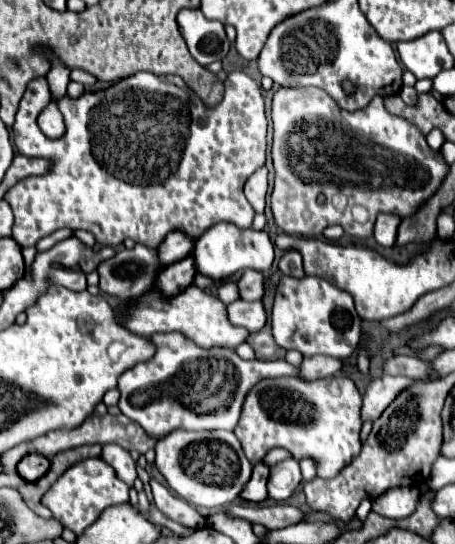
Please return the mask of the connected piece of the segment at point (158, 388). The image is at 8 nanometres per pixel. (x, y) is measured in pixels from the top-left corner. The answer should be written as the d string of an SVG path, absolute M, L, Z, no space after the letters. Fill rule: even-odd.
M167 333L167 335L151 335L149 343L155 345L155 355L149 361L137 363L131 369L127 369L121 377L119 377L119 409L123 415L127 415L131 421L137 421L149 437L153 439L163 439L167 433L175 431L175 429L185 429L185 431L215 431L215 429L227 429L233 431L239 415L241 415L241 407L243 401L247 397L247 393L265 377L297 377L297 369L293 365L289 365L287 361L245 361L241 359L233 349L227 347L213 347L213 349L203 349L199 345L195 345L189 337L185 337L183 333ZM229 381L233 381L233 421L217 421L217 411L223 407L223 391L227 391L227 399L229 399L229 391L231 385Z

